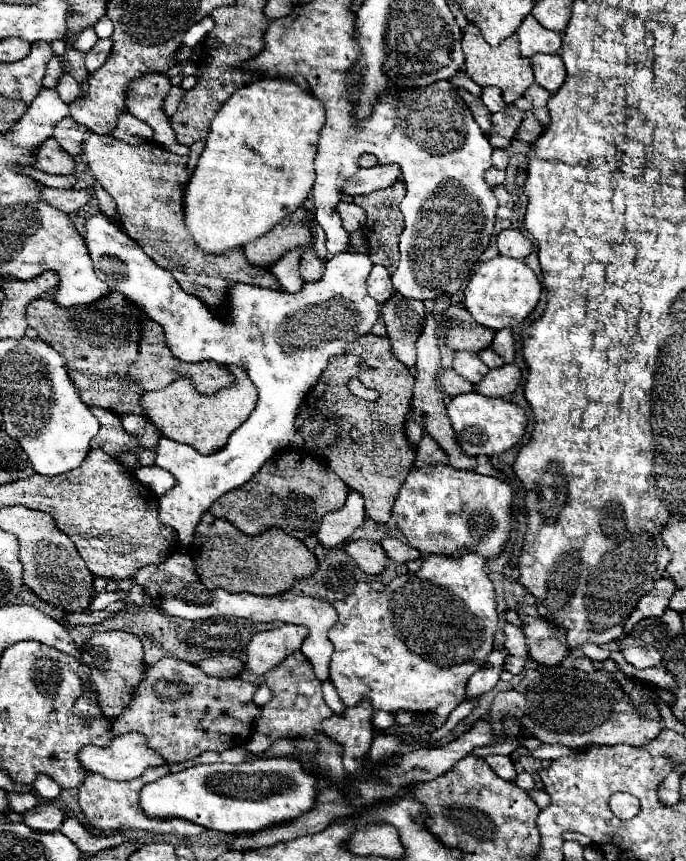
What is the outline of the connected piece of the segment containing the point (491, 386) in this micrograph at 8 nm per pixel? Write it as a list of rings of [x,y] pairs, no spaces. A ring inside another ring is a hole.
[[[504,365],[498,369],[490,369],[486,377],[476,385],[476,391],[486,397],[508,397],[520,381],[520,369],[512,365]]]

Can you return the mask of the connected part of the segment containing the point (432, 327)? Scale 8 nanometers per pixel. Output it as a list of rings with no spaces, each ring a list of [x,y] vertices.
[[[430,319],[430,323],[424,327],[420,339],[416,341],[416,349],[418,349],[418,359],[416,359],[416,365],[414,365],[414,389],[412,389],[412,401],[414,401],[414,419],[422,425],[422,429],[426,429],[426,433],[442,447],[442,451],[448,455],[450,459],[450,465],[454,469],[472,469],[476,467],[476,459],[462,453],[462,449],[458,447],[456,443],[456,437],[454,437],[454,429],[450,425],[450,419],[446,415],[446,405],[444,405],[444,397],[442,397],[442,391],[438,389],[438,383],[436,383],[436,377],[440,373],[440,349],[436,345],[436,337],[438,337],[438,329],[436,329],[436,323]]]

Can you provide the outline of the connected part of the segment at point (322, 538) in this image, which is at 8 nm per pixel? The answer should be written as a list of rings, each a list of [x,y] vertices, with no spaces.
[[[350,491],[346,503],[336,513],[326,513],[318,529],[318,541],[324,547],[336,547],[350,539],[352,531],[364,523],[364,501],[358,491]]]

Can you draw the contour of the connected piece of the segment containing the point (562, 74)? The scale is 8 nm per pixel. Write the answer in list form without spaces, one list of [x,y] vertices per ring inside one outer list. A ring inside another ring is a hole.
[[[538,53],[530,57],[530,63],[534,67],[534,79],[540,87],[544,87],[550,93],[556,93],[562,87],[562,81],[566,79],[566,69],[562,65],[560,55]]]

